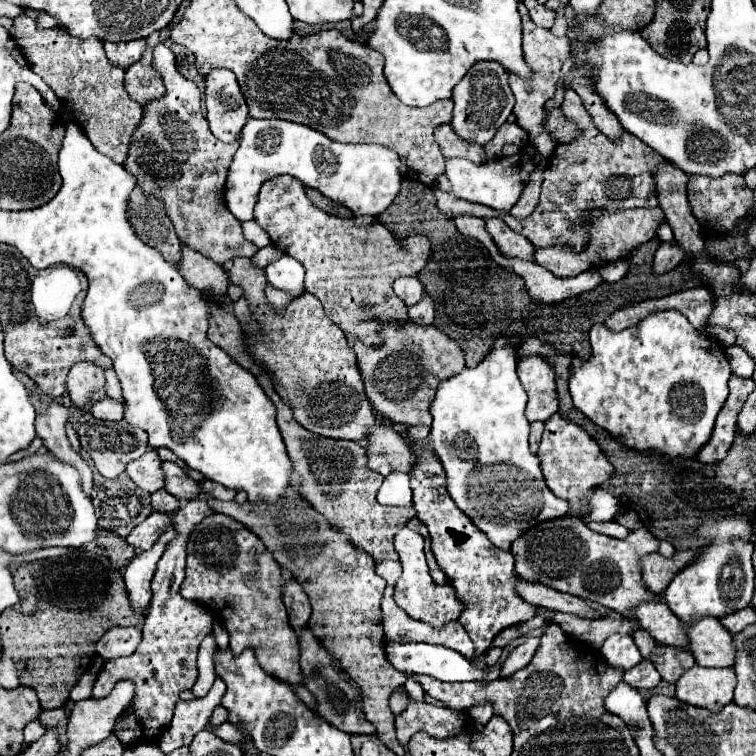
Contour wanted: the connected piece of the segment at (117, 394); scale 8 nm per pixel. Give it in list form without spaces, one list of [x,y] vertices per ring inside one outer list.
[[[111,367],[109,369],[106,369],[104,373],[106,379],[105,388],[107,395],[121,403],[124,403],[120,382],[115,370],[113,369],[113,367]]]

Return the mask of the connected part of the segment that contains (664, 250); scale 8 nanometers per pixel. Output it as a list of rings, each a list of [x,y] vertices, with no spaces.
[[[661,243],[661,247],[655,253],[653,269],[655,269],[655,273],[661,275],[661,273],[667,273],[667,271],[675,269],[683,259],[685,259],[685,251],[679,245]]]

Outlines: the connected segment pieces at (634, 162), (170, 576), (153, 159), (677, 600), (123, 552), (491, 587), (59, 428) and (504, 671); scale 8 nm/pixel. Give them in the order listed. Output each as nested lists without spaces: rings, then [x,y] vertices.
[[[565,89],[565,99],[561,105],[567,119],[577,123],[581,129],[581,135],[569,143],[569,145],[557,145],[555,155],[549,161],[549,167],[545,169],[545,179],[541,187],[541,201],[535,209],[535,213],[523,221],[511,217],[509,213],[495,211],[491,207],[475,205],[471,201],[463,201],[459,197],[451,197],[451,193],[443,193],[441,189],[433,189],[433,195],[437,197],[437,207],[447,213],[449,217],[471,213],[475,217],[491,219],[499,217],[503,219],[515,233],[521,233],[525,239],[529,239],[535,247],[551,247],[551,245],[571,245],[571,249],[583,249],[587,245],[587,225],[591,225],[591,211],[593,209],[635,209],[635,207],[657,207],[657,191],[655,191],[655,179],[651,169],[665,163],[665,159],[651,151],[641,139],[637,139],[631,133],[623,131],[623,137],[619,141],[611,141],[607,135],[603,135],[595,123],[591,121],[587,109],[583,107],[581,97],[573,89]]]
[[[193,499],[193,501],[185,501],[183,507],[179,509],[179,513],[173,515],[177,535],[175,535],[175,541],[171,541],[171,545],[167,545],[163,557],[159,559],[159,565],[157,565],[157,571],[155,571],[153,583],[151,583],[153,599],[151,599],[151,607],[149,607],[149,613],[143,623],[143,639],[131,657],[119,657],[119,659],[107,661],[99,673],[99,679],[93,689],[93,697],[101,699],[111,693],[111,689],[115,687],[117,681],[129,679],[135,683],[137,691],[135,691],[133,703],[129,705],[131,709],[127,709],[117,719],[117,727],[133,729],[139,743],[141,741],[159,743],[159,735],[171,723],[179,693],[185,689],[191,689],[197,681],[197,649],[199,649],[203,637],[207,637],[207,633],[211,633],[213,617],[207,609],[203,609],[203,605],[181,597],[179,587],[185,579],[187,537],[191,535],[191,529],[199,521],[203,521],[205,517],[209,517],[213,513],[215,511],[211,511],[211,507],[205,499]]]
[[[163,43],[157,45],[153,63],[163,75],[167,93],[143,107],[143,121],[133,133],[125,169],[137,177],[137,185],[145,193],[165,203],[179,239],[191,249],[219,265],[235,257],[253,257],[257,245],[243,237],[241,221],[229,213],[223,197],[227,169],[237,151],[237,143],[223,143],[209,131],[199,105],[201,93],[193,81],[177,71],[171,49]]]
[[[735,517],[735,519],[721,519],[715,523],[703,523],[699,527],[699,535],[711,539],[711,543],[701,551],[701,555],[687,565],[671,585],[663,593],[663,601],[685,623],[693,623],[703,617],[725,617],[739,609],[751,605],[753,589],[755,589],[755,575],[753,575],[753,545],[749,543],[749,535],[753,531],[755,519]]]
[[[99,529],[95,543],[97,543],[97,547],[101,547],[107,553],[107,559],[119,571],[123,571],[137,557],[137,549],[115,533],[105,533],[103,529]]]
[[[391,423],[391,427],[401,433],[411,449],[417,453],[415,465],[409,471],[411,475],[411,489],[413,489],[413,507],[417,509],[417,519],[427,525],[431,535],[431,551],[447,575],[449,583],[455,587],[457,597],[465,603],[465,611],[459,617],[459,623],[469,633],[475,653],[473,657],[483,655],[495,635],[515,623],[523,623],[535,617],[537,607],[525,603],[517,591],[515,591],[515,569],[513,569],[513,555],[507,551],[497,549],[491,545],[491,541],[471,523],[467,515],[459,511],[459,507],[451,501],[447,489],[445,489],[445,471],[435,457],[435,453],[429,449],[425,441],[411,439],[407,435],[409,427],[401,423]]]
[[[51,403],[45,415],[37,415],[37,421],[35,421],[37,435],[43,439],[43,445],[47,447],[47,451],[51,455],[55,455],[55,459],[69,463],[79,471],[81,487],[89,495],[93,489],[93,473],[91,473],[89,465],[79,457],[79,453],[73,451],[73,447],[65,435],[67,419],[69,419],[69,409],[59,403]]]
[[[531,637],[531,639],[527,639],[525,643],[521,643],[519,647],[515,647],[515,649],[509,653],[509,657],[505,659],[505,663],[503,663],[503,667],[501,667],[499,679],[511,677],[511,673],[517,673],[519,669],[527,667],[529,661],[531,661],[531,657],[533,657],[533,653],[535,653],[535,649],[537,649],[537,645],[539,645],[539,639],[537,639],[537,637]]]

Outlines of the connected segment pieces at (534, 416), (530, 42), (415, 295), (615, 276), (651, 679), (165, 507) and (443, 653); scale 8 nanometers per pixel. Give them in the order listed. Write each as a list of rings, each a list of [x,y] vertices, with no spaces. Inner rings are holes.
[[[531,355],[531,357],[519,359],[517,373],[519,373],[521,385],[529,395],[527,409],[525,409],[527,419],[531,423],[547,421],[559,409],[553,365],[545,357]]]
[[[519,3],[519,13],[523,19],[523,53],[525,53],[525,61],[529,63],[529,67],[533,69],[533,77],[531,79],[521,79],[517,75],[509,75],[509,85],[511,91],[515,95],[515,109],[513,113],[517,115],[517,123],[529,133],[531,143],[539,149],[539,153],[543,157],[549,157],[555,149],[555,141],[543,131],[543,123],[545,123],[545,101],[549,97],[555,95],[555,85],[559,81],[559,73],[561,73],[561,65],[565,61],[565,57],[569,55],[569,41],[567,37],[555,37],[549,29],[543,29],[539,25],[535,25],[527,13],[527,7],[523,3]]]
[[[399,277],[395,283],[393,283],[393,289],[397,293],[397,297],[407,305],[415,305],[417,301],[423,299],[423,285],[417,277]]]
[[[627,259],[611,261],[611,263],[607,263],[607,265],[603,265],[603,267],[599,269],[599,275],[603,277],[603,281],[615,283],[615,281],[619,281],[619,279],[623,279],[623,277],[627,275],[627,265],[629,265]]]
[[[641,661],[639,665],[635,665],[633,669],[625,671],[623,681],[635,689],[653,689],[659,685],[661,677],[657,673],[657,669],[653,667],[653,663],[649,661]]]
[[[161,489],[161,491],[157,491],[157,493],[153,493],[151,495],[151,505],[155,507],[155,509],[159,509],[159,511],[177,511],[179,507],[181,507],[181,503],[171,495],[171,493],[167,493],[165,489]]]
[[[391,643],[387,645],[387,661],[401,673],[411,675],[411,673],[419,673],[419,675],[431,675],[439,681],[481,681],[485,679],[485,671],[479,669],[473,661],[465,659],[463,655],[459,655],[453,649],[447,647],[439,647],[439,645],[431,645],[431,643]]]

